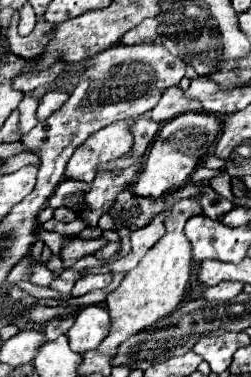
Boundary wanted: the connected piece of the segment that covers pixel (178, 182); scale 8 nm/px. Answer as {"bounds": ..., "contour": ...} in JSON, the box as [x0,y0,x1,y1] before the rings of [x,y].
{"bounds":[131,112,219,198],"contour":[[[187,112],[171,118],[169,122],[163,122],[147,158],[137,174],[135,182],[131,184],[131,190],[137,196],[155,196],[159,198],[165,192],[171,192],[175,188],[181,188],[185,182],[189,182],[191,172],[201,164],[203,156],[209,154],[217,134],[219,134],[219,120],[215,116],[205,116],[203,112]]]}

